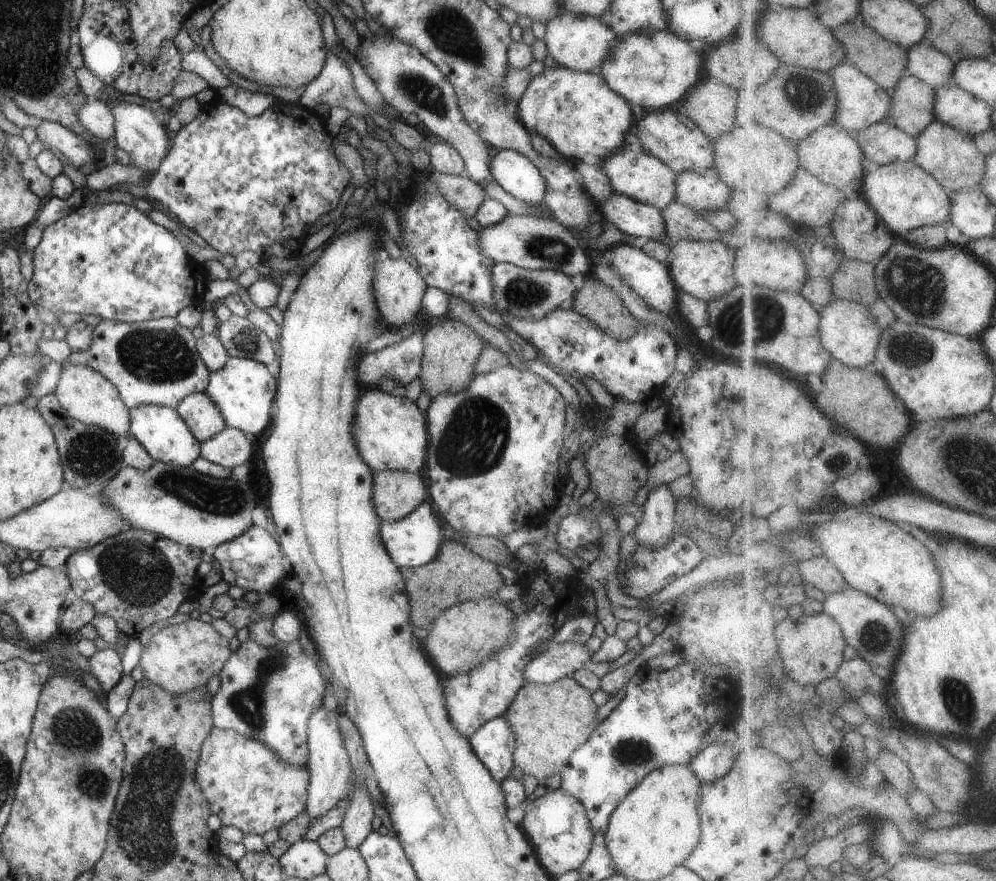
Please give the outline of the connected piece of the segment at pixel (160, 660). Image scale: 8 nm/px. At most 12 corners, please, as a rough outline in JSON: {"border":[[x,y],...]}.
{"border":[[210,623],[164,626],[142,645],[144,679],[181,694],[219,675],[229,640]]}

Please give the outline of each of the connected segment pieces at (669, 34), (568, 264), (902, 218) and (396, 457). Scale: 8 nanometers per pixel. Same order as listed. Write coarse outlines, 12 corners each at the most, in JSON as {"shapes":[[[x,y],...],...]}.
{"shapes":[[[670,30],[620,36],[598,70],[645,111],[673,108],[705,76]],[[508,214],[477,226],[495,263],[587,276],[590,258],[569,228]],[[914,161],[861,191],[896,236],[951,220],[948,190]],[[364,388],[352,436],[372,471],[425,476],[428,424],[407,397]]]}

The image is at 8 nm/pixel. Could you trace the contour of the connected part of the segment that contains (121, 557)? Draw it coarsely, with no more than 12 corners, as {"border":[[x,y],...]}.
{"border":[[128,529],[65,565],[122,634],[203,594],[203,553]]}

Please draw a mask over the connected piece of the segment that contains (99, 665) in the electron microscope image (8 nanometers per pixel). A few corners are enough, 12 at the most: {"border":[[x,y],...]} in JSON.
{"border":[[114,649],[98,650],[88,659],[103,696],[123,676],[121,657]]}

